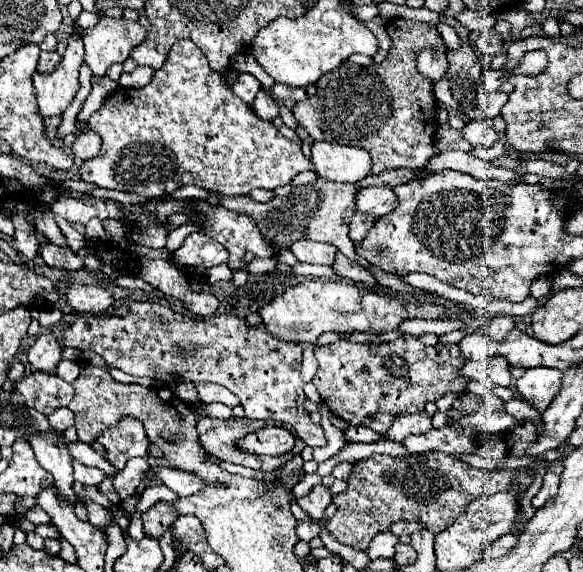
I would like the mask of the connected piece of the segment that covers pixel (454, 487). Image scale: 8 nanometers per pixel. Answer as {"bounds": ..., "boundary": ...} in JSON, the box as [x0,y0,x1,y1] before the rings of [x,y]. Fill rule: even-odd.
{"bounds":[327,453,531,551],"boundary":[[[425,453],[425,455],[411,455],[409,459],[395,459],[395,457],[389,457],[389,455],[371,455],[363,461],[357,461],[353,465],[353,473],[347,481],[347,489],[345,493],[333,497],[333,503],[337,507],[335,515],[329,519],[327,523],[327,531],[339,541],[339,543],[345,543],[349,547],[355,547],[355,549],[361,549],[361,551],[367,551],[369,547],[369,541],[381,533],[381,531],[387,531],[391,523],[397,523],[397,521],[417,521],[421,525],[425,525],[429,531],[433,533],[439,533],[445,529],[445,525],[451,525],[465,509],[467,505],[477,499],[477,497],[483,497],[483,495],[493,495],[493,493],[499,493],[499,491],[505,491],[509,489],[511,485],[511,479],[513,479],[513,473],[519,475],[519,481],[521,485],[529,485],[531,483],[531,477],[525,473],[525,471],[519,471],[519,469],[495,469],[495,471],[481,471],[477,467],[471,467],[463,461],[457,459],[457,455],[445,455],[445,453]],[[383,471],[395,471],[395,483],[385,483],[381,479]]]}

